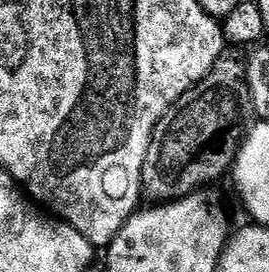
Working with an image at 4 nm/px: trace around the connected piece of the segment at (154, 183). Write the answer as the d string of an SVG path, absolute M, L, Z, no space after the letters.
M216 65L195 87L191 87L161 117L149 145L149 153L143 166L142 190L152 195L155 201L182 199L185 195L198 192L202 183L219 179L232 170L238 157L240 144L249 127L249 92L246 78L227 75L223 65Z

